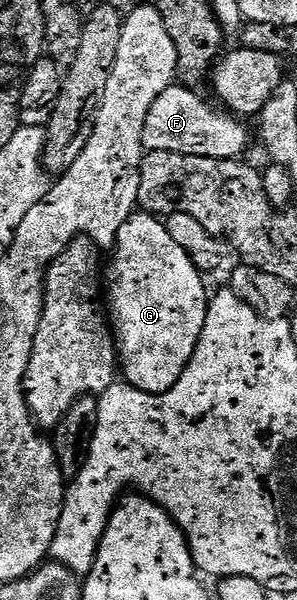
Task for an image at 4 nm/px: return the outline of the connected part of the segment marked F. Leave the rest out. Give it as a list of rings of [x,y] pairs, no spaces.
[[[172,85],[156,99],[153,107],[149,107],[143,132],[144,150],[173,151],[230,161],[242,158],[247,149],[247,129],[243,126],[246,124],[230,112],[214,113],[193,90],[182,89],[181,85]]]

